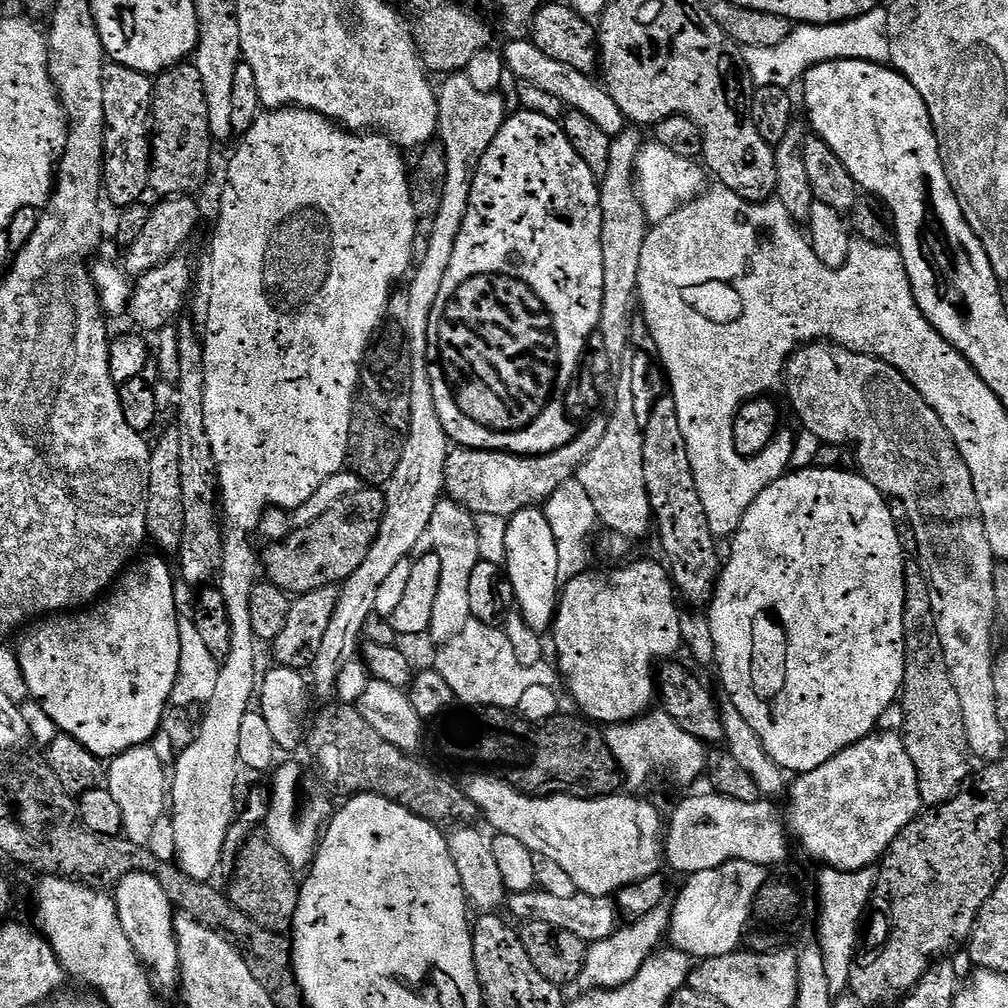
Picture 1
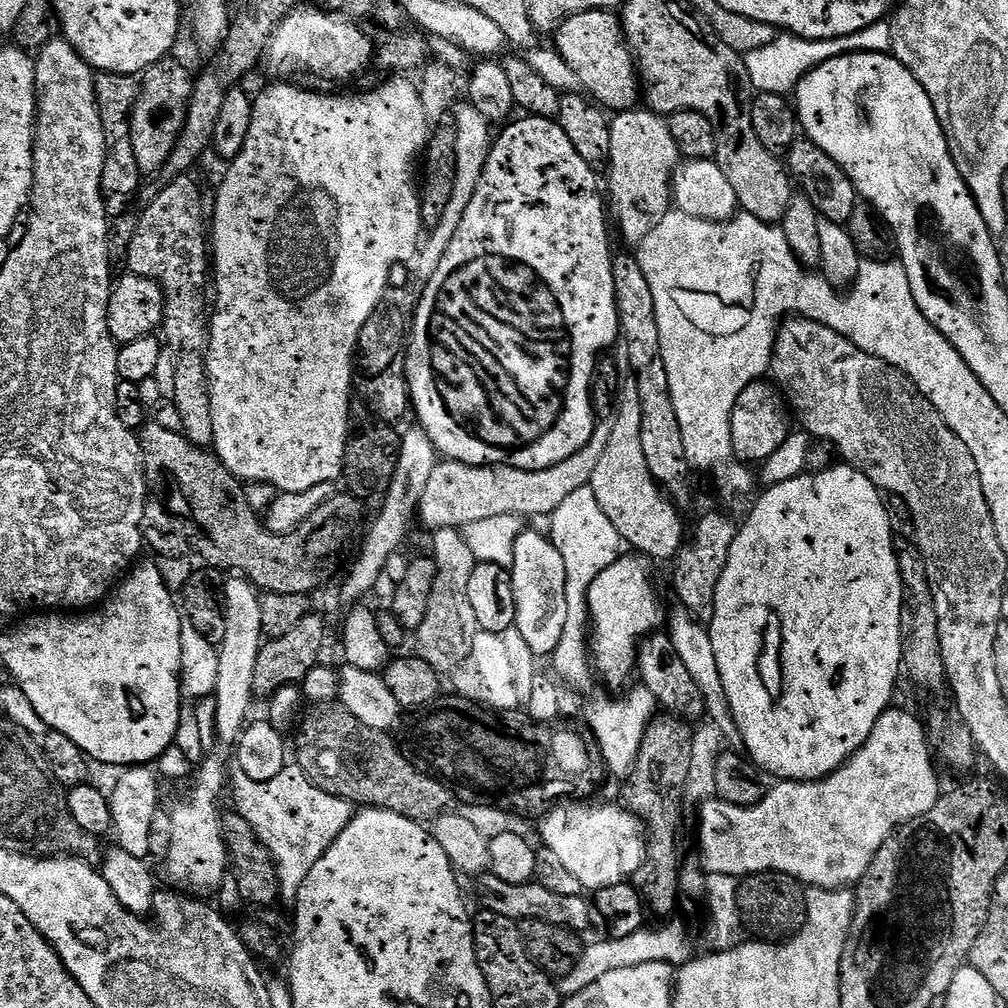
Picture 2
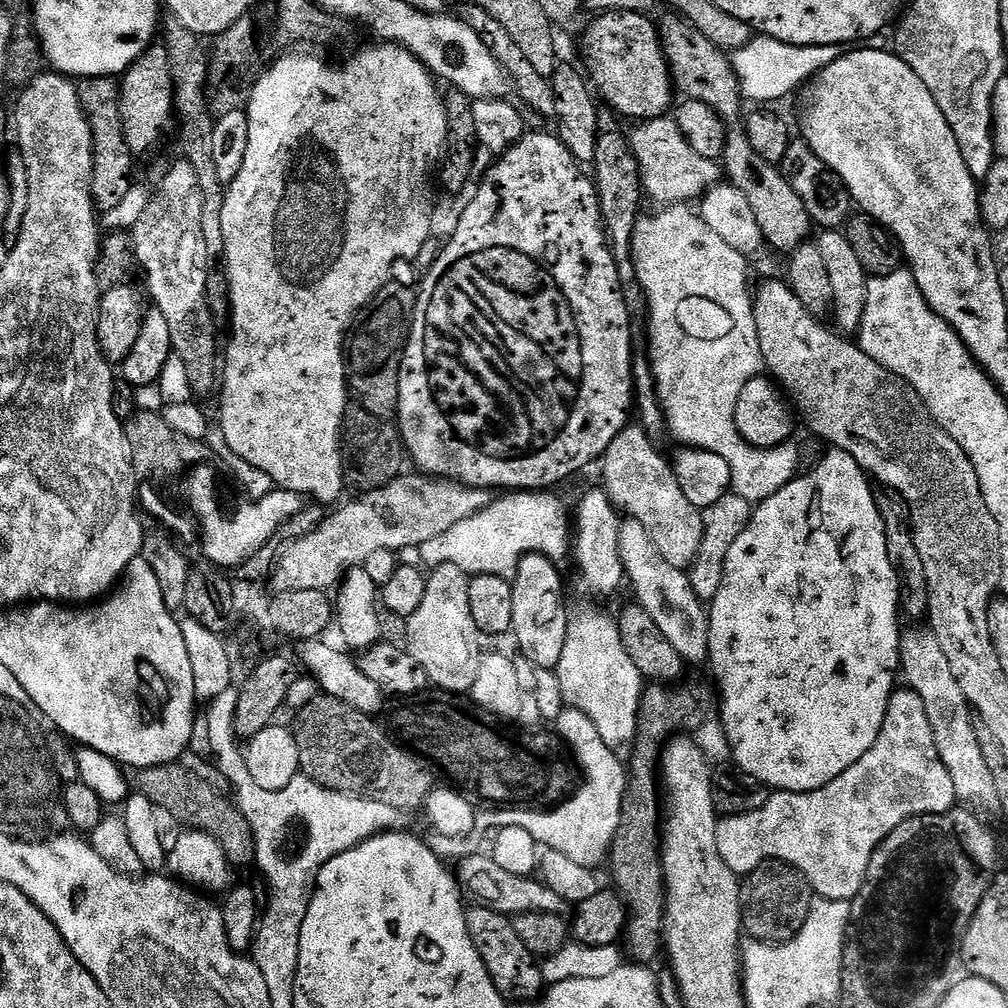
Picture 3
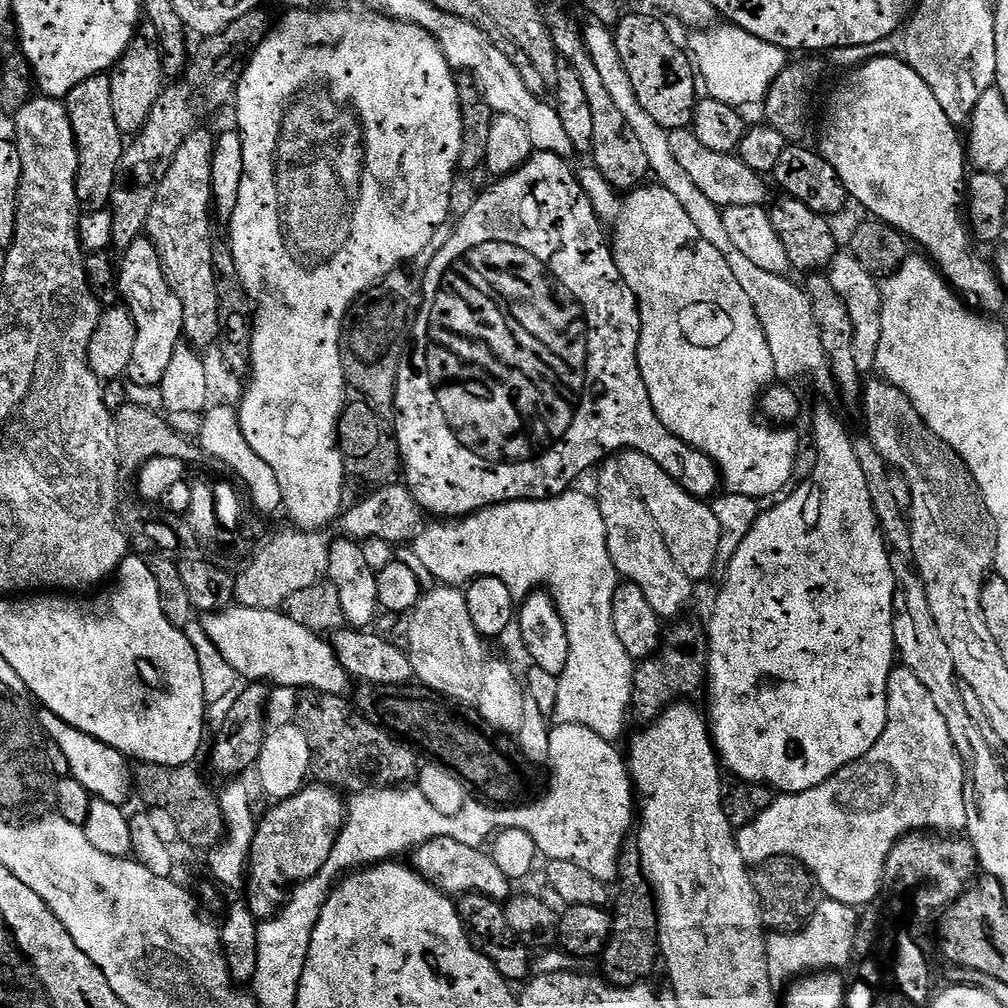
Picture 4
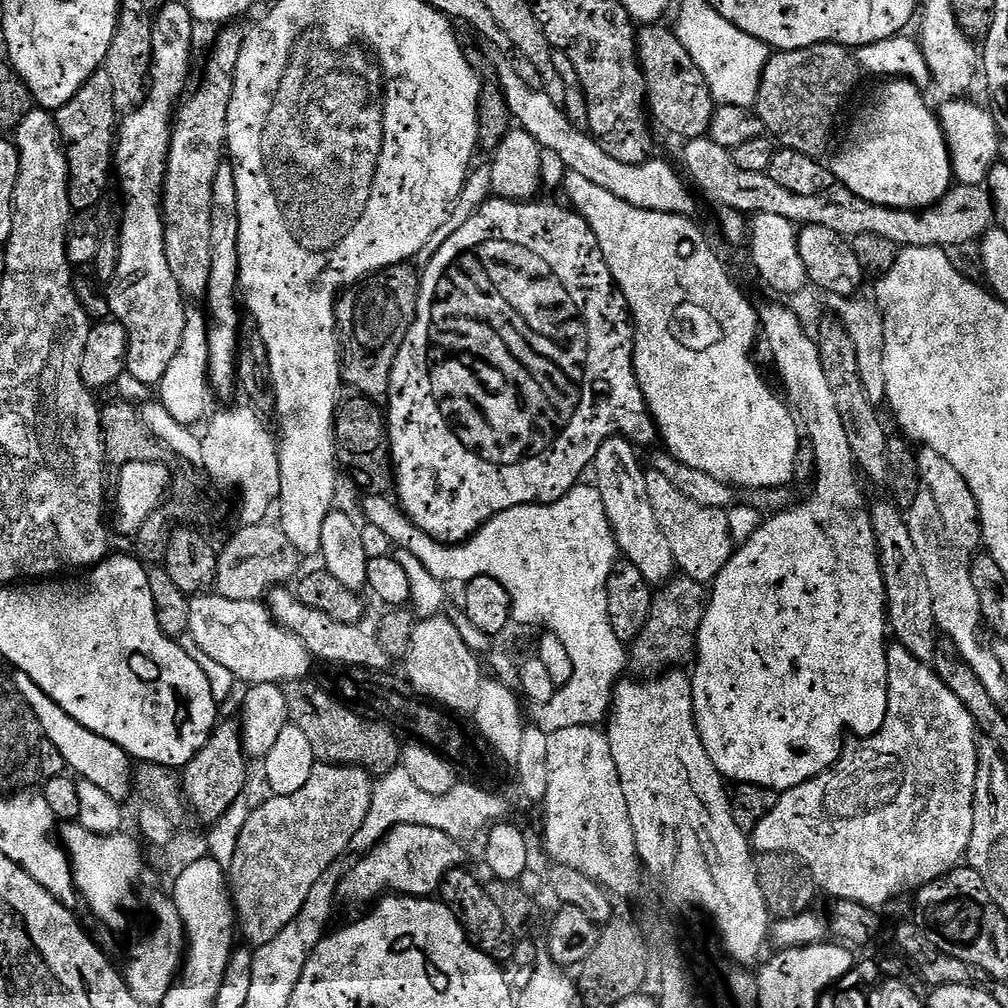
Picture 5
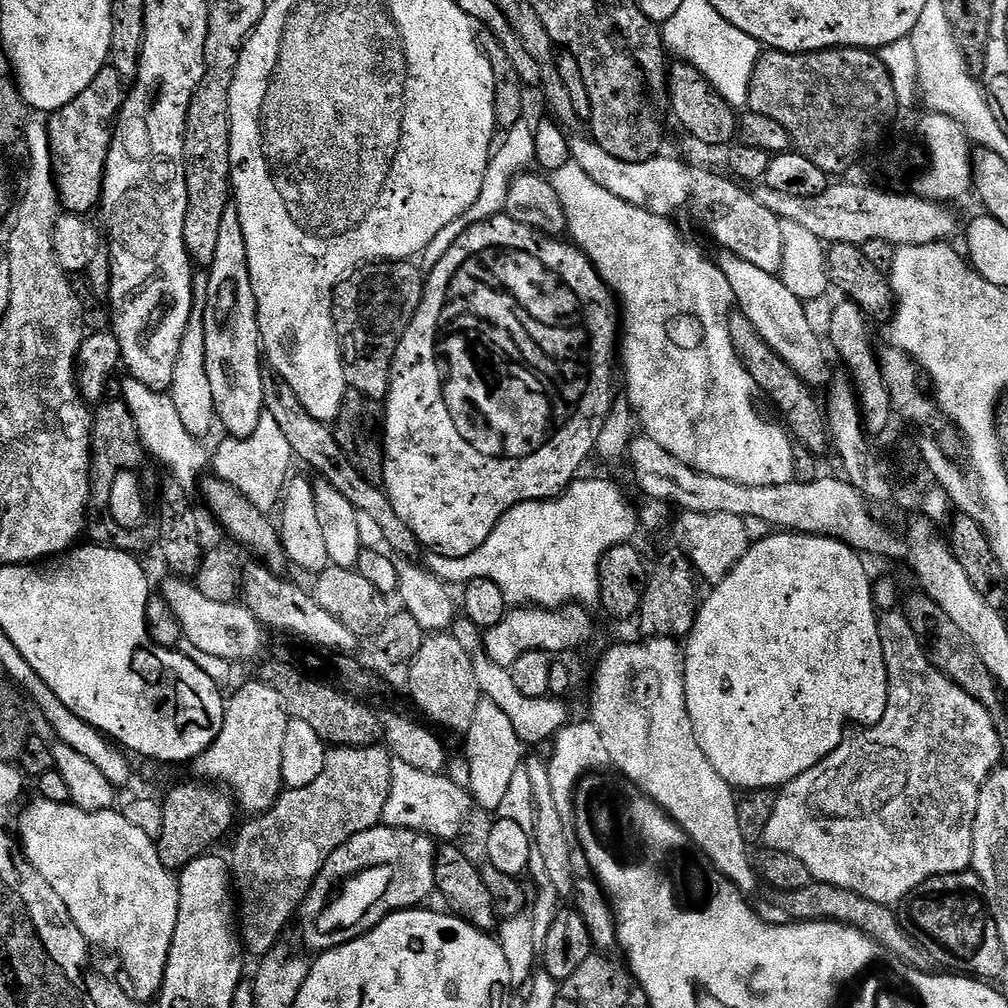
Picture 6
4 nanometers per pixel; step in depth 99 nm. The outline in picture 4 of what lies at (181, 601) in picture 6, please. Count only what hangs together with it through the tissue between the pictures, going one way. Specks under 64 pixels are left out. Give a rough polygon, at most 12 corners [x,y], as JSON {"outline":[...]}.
{"outline":[[280,610],[205,615],[248,682],[347,693],[323,635]]}

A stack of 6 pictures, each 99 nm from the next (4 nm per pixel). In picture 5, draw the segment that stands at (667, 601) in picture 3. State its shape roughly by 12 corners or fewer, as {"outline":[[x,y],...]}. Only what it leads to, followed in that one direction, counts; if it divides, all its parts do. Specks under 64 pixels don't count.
{"outline":[[602,442],[593,460],[619,553],[660,586],[676,570],[647,497],[637,445]]}

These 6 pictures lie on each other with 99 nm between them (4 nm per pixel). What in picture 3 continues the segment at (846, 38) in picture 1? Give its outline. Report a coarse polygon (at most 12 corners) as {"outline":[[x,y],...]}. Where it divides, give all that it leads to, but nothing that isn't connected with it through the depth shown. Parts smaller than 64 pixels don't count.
{"outline":[[757,35],[733,51],[743,99],[768,106],[807,85],[843,44]]}

